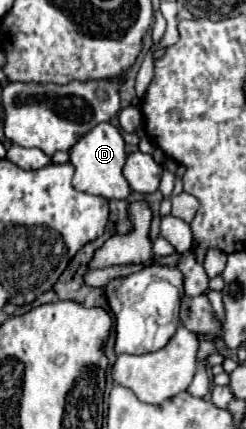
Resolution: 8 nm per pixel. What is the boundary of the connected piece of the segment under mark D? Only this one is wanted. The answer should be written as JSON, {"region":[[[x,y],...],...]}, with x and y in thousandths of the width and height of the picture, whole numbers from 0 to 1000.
{"region":[[[419,284],[411,294],[386,294],[346,322],[329,322],[297,350],[280,354],[289,382],[305,387],[305,415],[297,434],[313,443],[337,443],[354,452],[419,457],[435,466],[516,466],[533,452],[533,438],[500,410],[500,387],[516,373],[508,331],[484,303],[451,284]]]}

